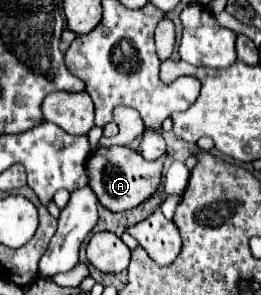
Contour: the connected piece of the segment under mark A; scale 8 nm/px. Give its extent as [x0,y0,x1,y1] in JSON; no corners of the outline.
[88,147,164,213]

